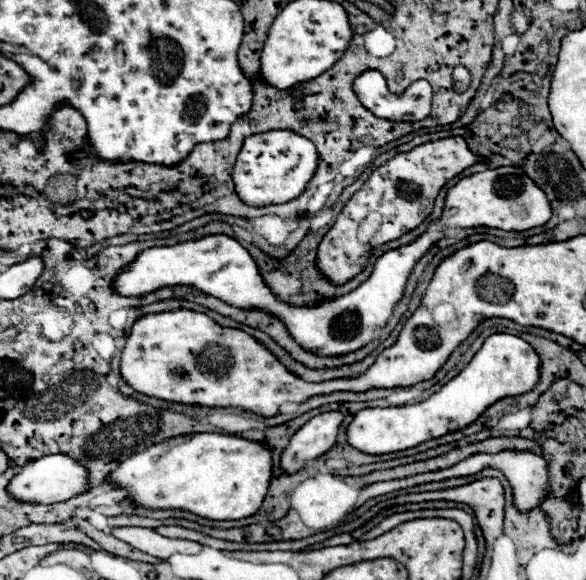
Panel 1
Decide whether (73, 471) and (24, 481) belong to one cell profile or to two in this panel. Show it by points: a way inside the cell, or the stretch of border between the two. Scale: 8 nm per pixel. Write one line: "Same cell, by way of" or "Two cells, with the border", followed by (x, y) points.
Same cell, by way of (48, 475)

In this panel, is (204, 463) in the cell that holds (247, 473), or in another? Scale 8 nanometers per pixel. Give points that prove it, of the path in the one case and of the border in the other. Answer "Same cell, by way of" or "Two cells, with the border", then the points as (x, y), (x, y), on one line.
Same cell, by way of (224, 473)

